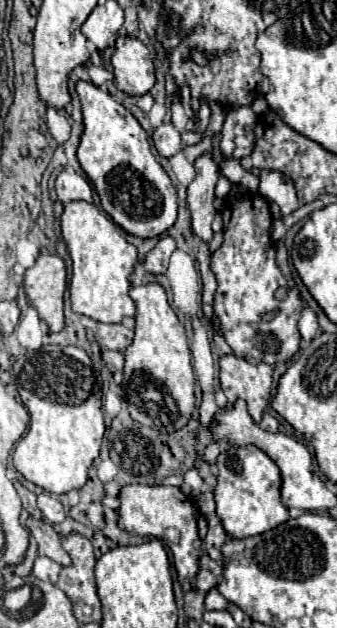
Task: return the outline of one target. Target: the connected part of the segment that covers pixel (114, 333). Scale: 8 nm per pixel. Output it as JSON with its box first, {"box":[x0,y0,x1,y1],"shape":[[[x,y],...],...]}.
{"box":[97,324,133,352],"shape":[[[97,324],[97,342],[101,348],[123,352],[133,342],[133,330],[125,328],[123,324]]]}

